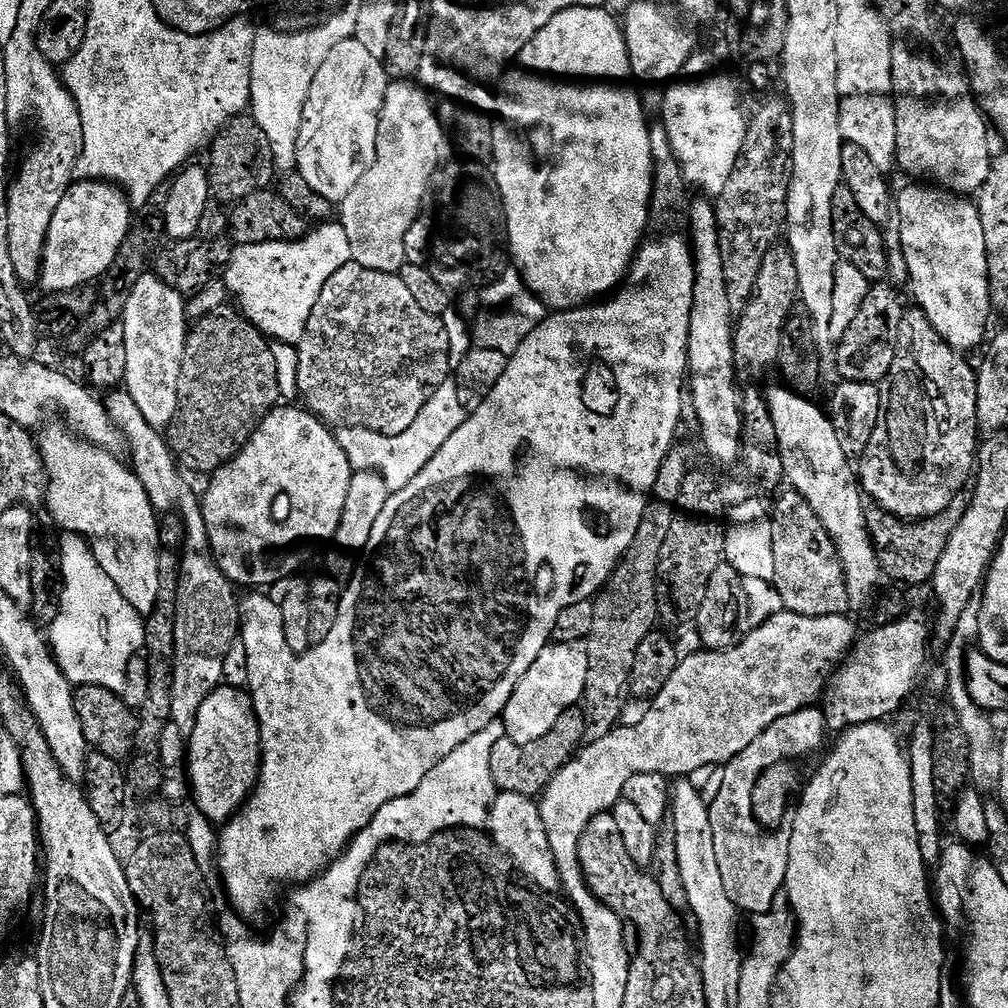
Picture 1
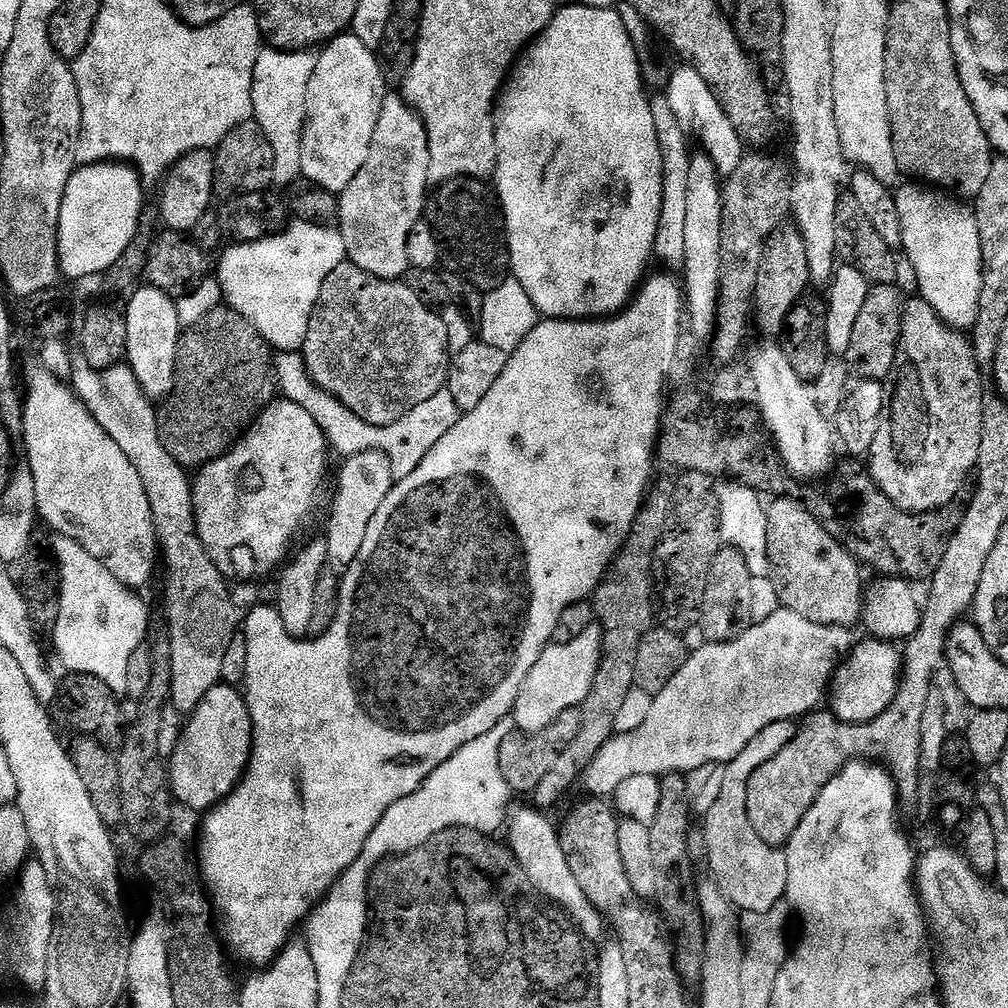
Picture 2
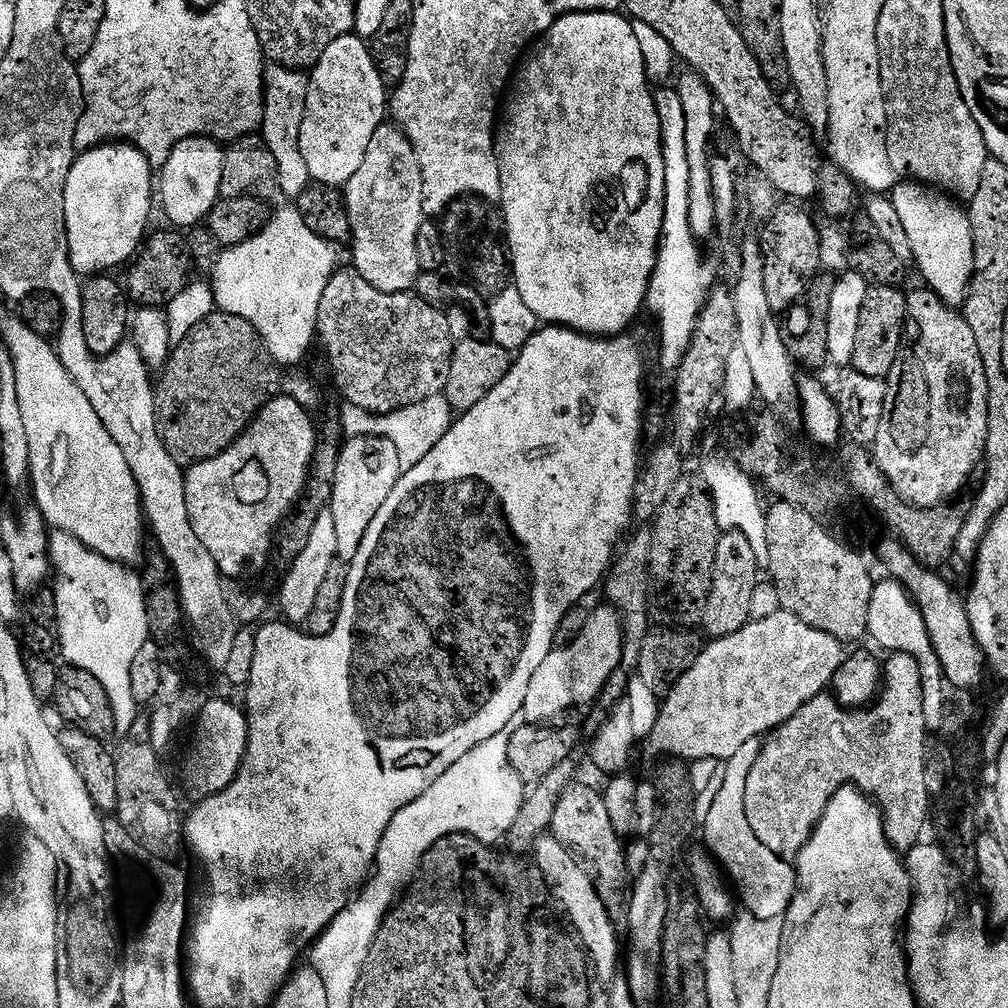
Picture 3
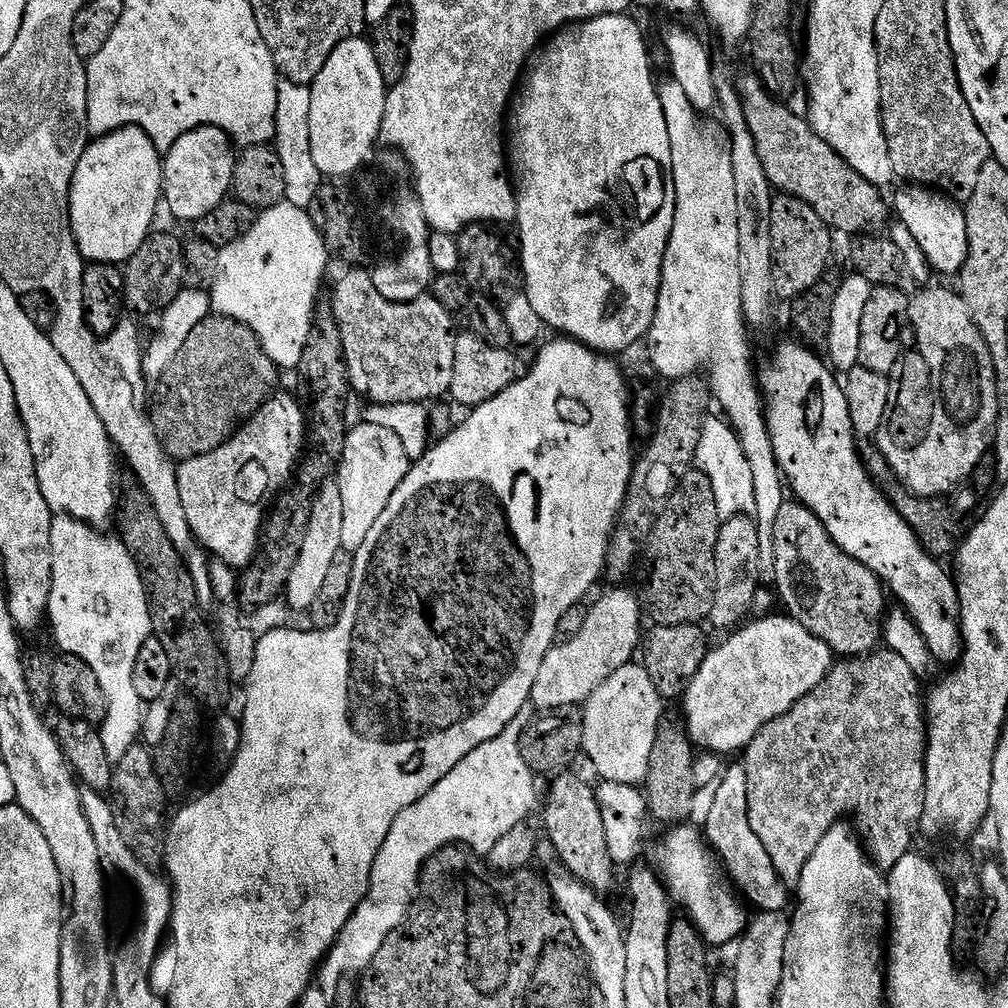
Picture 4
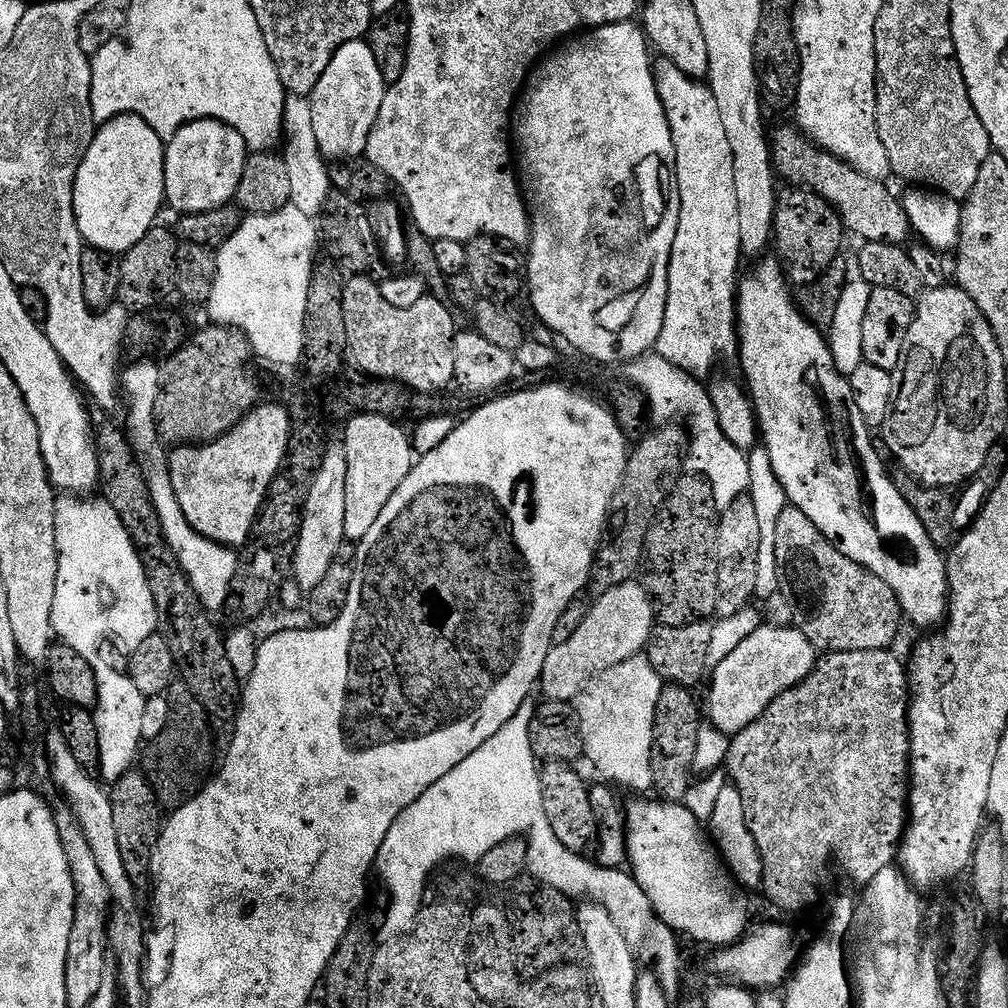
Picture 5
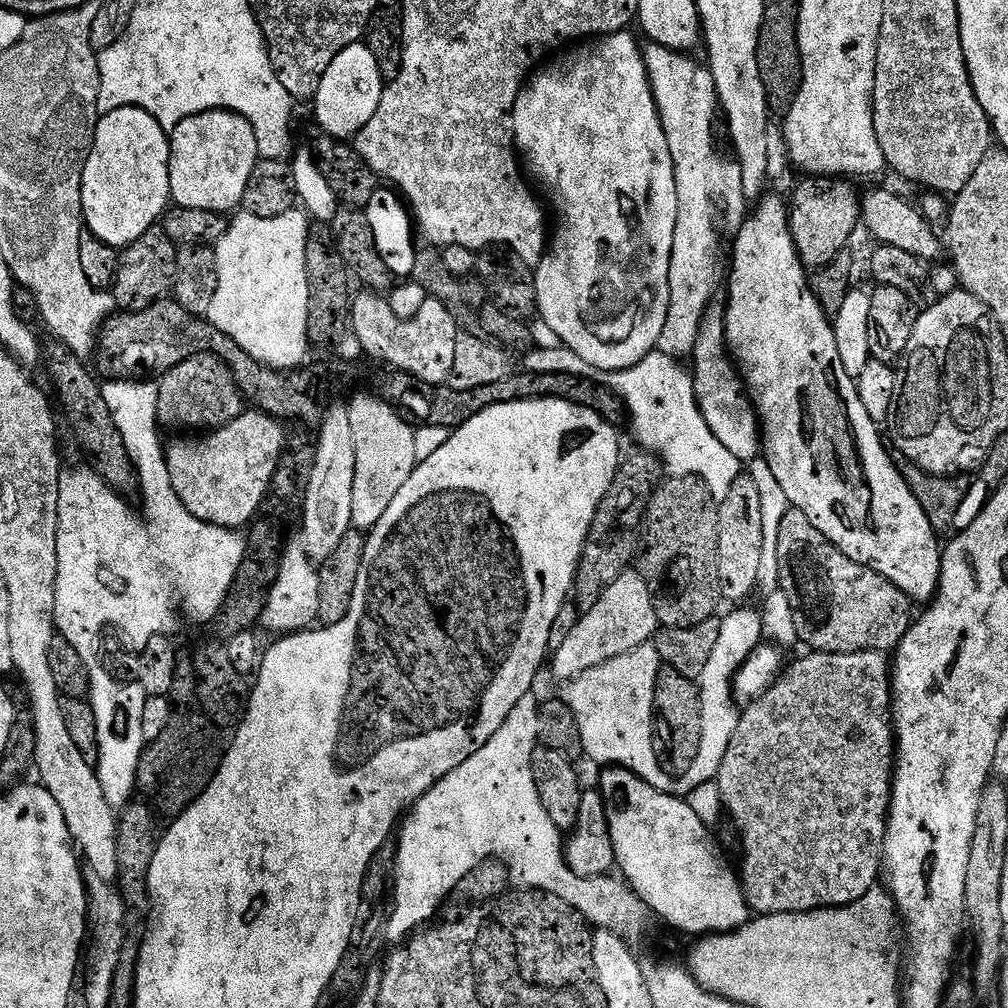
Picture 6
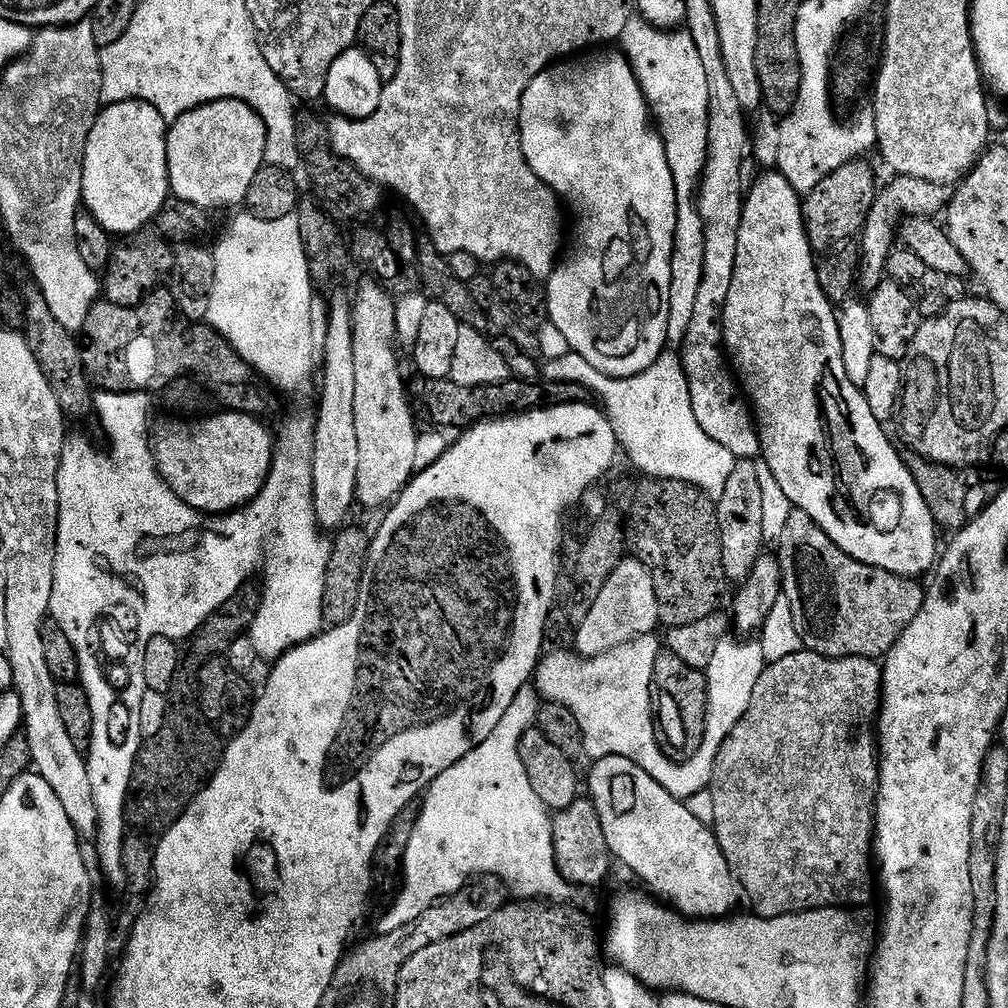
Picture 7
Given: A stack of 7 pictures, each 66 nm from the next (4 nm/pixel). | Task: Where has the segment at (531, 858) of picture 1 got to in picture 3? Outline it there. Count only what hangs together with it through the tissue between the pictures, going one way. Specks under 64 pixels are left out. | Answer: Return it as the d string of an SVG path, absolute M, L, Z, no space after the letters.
M545 834L536 841L535 856L536 871L544 877L544 882L548 886L549 893L554 897L555 903L557 905L560 903L564 907L563 915L566 920L566 915L568 915L567 923L574 929L575 935L583 944L585 952L588 953L595 975L599 979L601 976L605 982L611 981L617 975L616 963L620 960L620 940L616 937L617 925L610 918L602 898L598 898L598 890L594 890L594 882L590 882L590 878L586 878L586 874L562 846L562 842L558 842L551 834Z

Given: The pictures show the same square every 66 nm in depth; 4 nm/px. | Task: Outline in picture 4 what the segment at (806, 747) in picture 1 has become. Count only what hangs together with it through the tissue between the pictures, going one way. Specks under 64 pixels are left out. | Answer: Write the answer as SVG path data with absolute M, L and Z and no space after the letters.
M742 764L732 767L729 765L723 771L713 807L702 828L705 839L720 860L731 883L748 904L754 904L755 909L763 912L780 912L787 907L785 904L789 889L774 870L770 854L750 826L746 772Z

